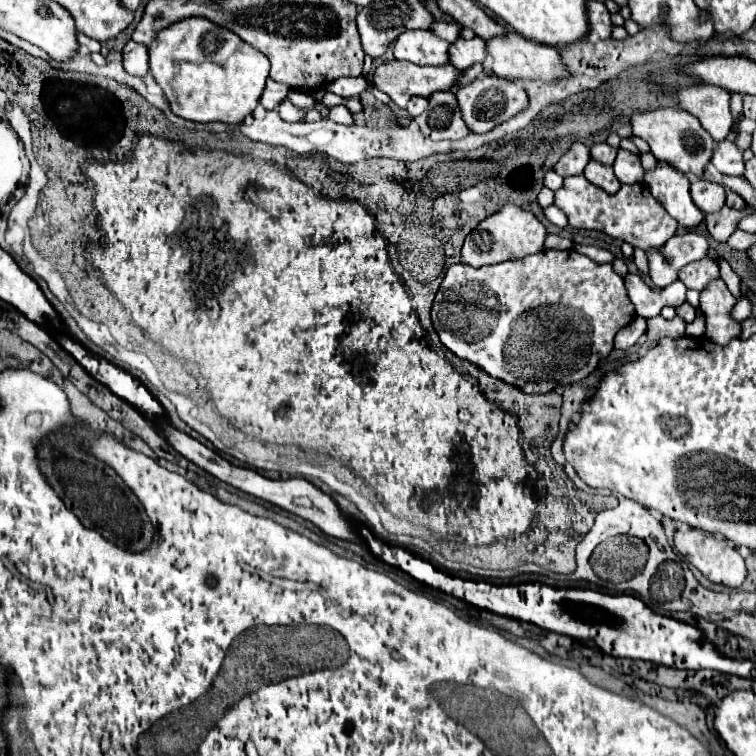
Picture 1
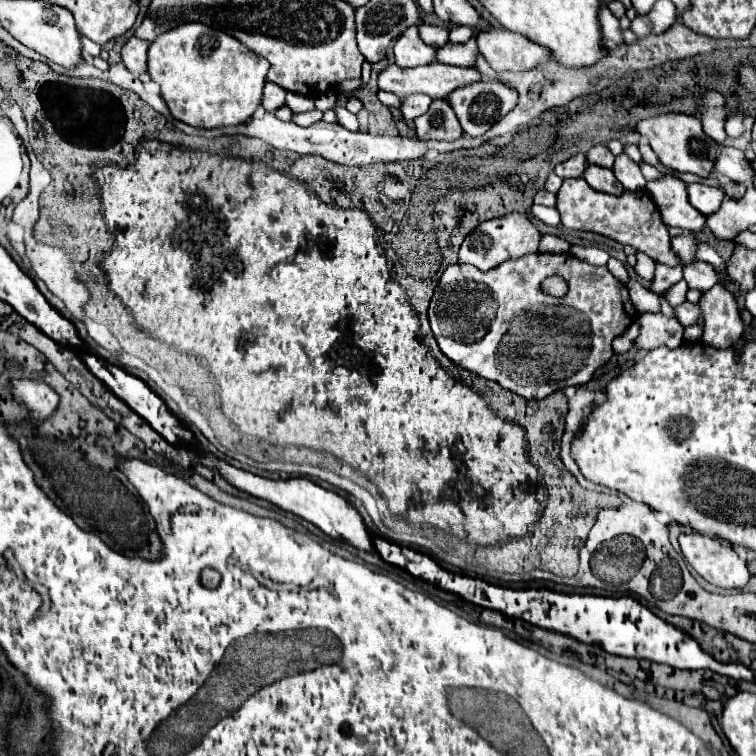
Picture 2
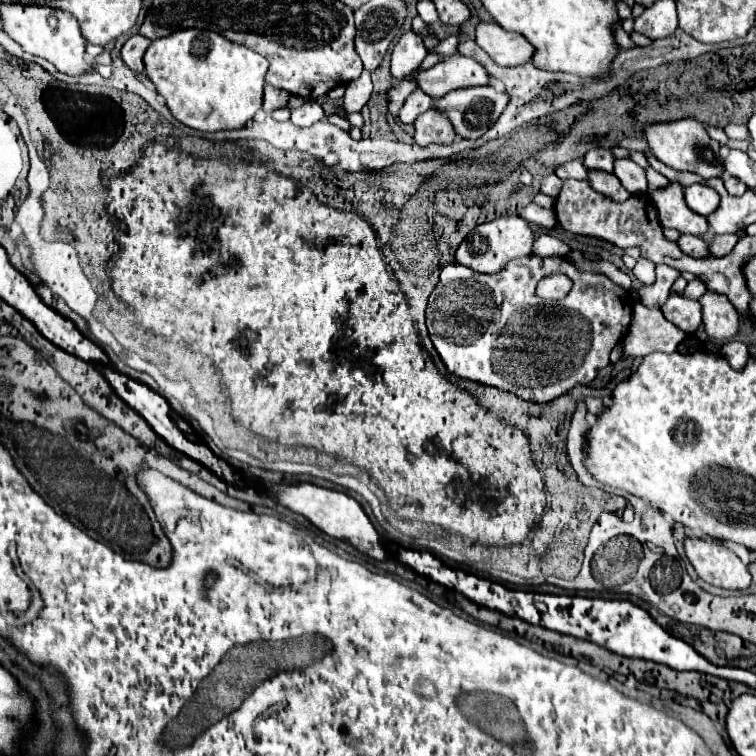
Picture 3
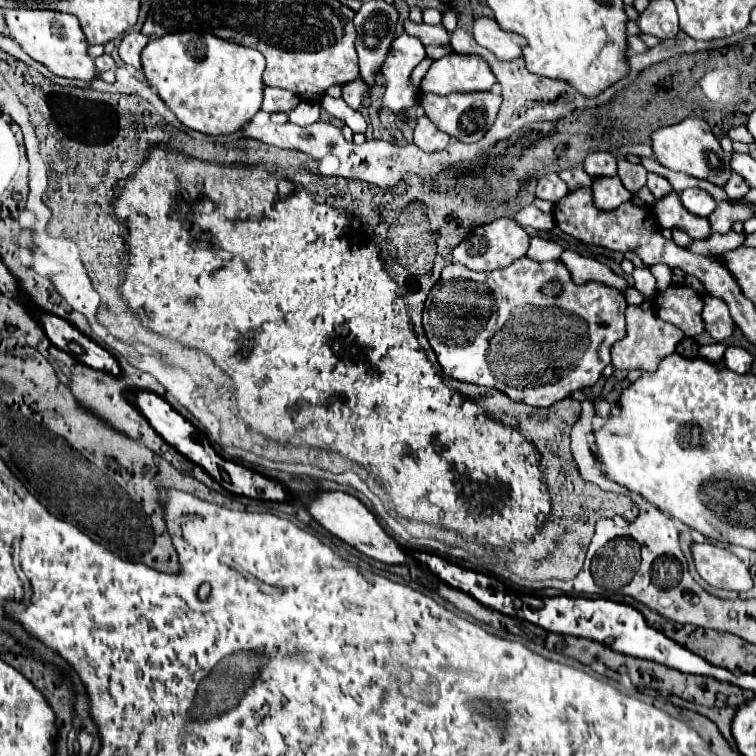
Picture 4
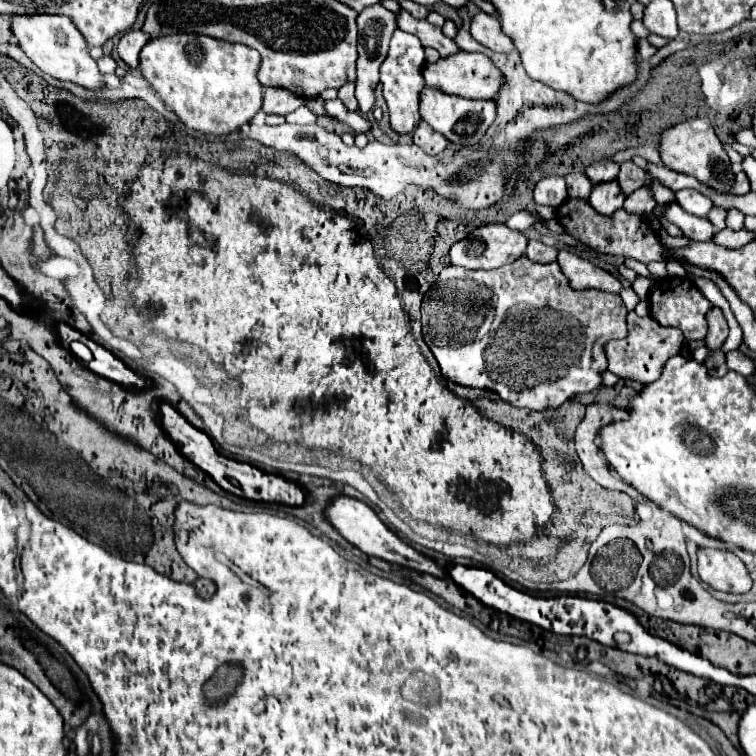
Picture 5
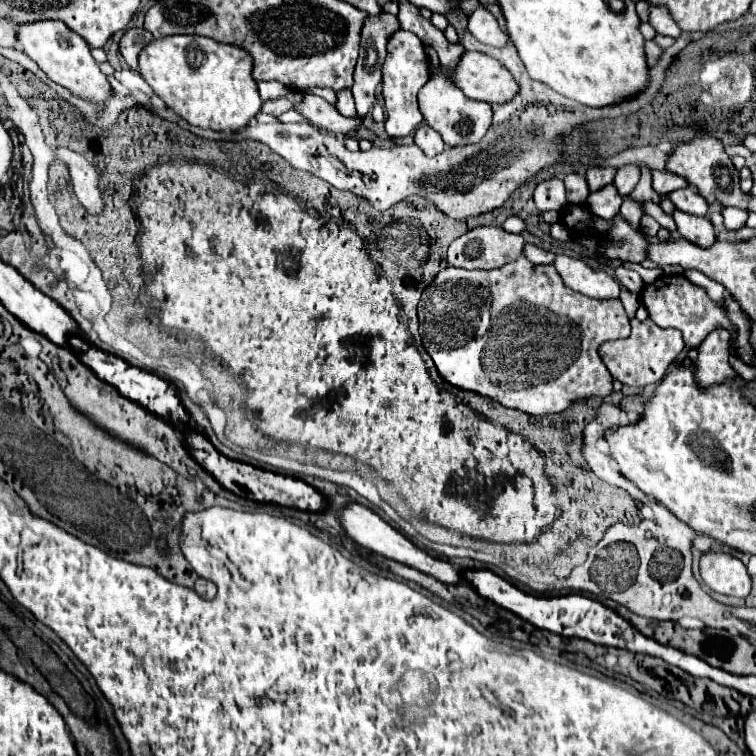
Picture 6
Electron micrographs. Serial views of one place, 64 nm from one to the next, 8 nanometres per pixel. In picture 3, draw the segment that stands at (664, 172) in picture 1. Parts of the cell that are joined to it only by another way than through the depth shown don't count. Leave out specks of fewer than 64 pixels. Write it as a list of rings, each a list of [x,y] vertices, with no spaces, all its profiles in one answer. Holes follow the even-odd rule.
[[[670,182],[664,188],[648,190],[652,204],[658,210],[658,220],[664,228],[676,228],[682,234],[702,236],[708,230],[704,216],[692,212],[684,200],[684,186]]]

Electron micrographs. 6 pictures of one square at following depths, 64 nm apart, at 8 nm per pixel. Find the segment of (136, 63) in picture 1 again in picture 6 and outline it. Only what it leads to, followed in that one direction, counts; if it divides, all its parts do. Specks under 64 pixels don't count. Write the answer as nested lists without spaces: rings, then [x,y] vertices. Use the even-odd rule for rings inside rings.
[[[130,28],[126,30],[126,34],[120,40],[120,54],[124,56],[126,64],[136,70],[138,68],[138,54],[140,50],[152,40],[152,36],[148,34],[148,30],[144,28]]]

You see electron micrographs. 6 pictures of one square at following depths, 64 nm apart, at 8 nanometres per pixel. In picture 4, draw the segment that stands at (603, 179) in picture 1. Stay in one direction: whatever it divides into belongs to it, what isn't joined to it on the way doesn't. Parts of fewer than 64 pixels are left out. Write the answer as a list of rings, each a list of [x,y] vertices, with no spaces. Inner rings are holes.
[[[606,176],[596,178],[592,182],[592,192],[594,192],[596,206],[604,208],[604,210],[618,208],[620,204],[624,204],[626,200],[632,198],[632,194],[622,186],[618,176],[614,176],[614,178],[606,178]]]

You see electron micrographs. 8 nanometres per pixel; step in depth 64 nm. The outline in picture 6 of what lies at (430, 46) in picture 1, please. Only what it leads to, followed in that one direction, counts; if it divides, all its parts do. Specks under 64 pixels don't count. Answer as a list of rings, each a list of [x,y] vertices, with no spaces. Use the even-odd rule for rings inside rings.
[[[398,30],[392,34],[388,42],[388,56],[382,66],[382,96],[386,102],[386,132],[394,138],[408,136],[422,122],[422,114],[418,110],[418,90],[430,80],[428,58],[424,52],[424,44],[412,32]]]

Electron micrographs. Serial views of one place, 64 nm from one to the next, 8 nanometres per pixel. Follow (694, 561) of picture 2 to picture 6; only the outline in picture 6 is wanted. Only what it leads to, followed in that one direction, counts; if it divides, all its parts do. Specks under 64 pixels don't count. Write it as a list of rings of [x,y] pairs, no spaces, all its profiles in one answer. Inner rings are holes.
[[[704,552],[700,558],[700,576],[710,590],[720,594],[746,598],[750,592],[746,566],[726,552]]]

